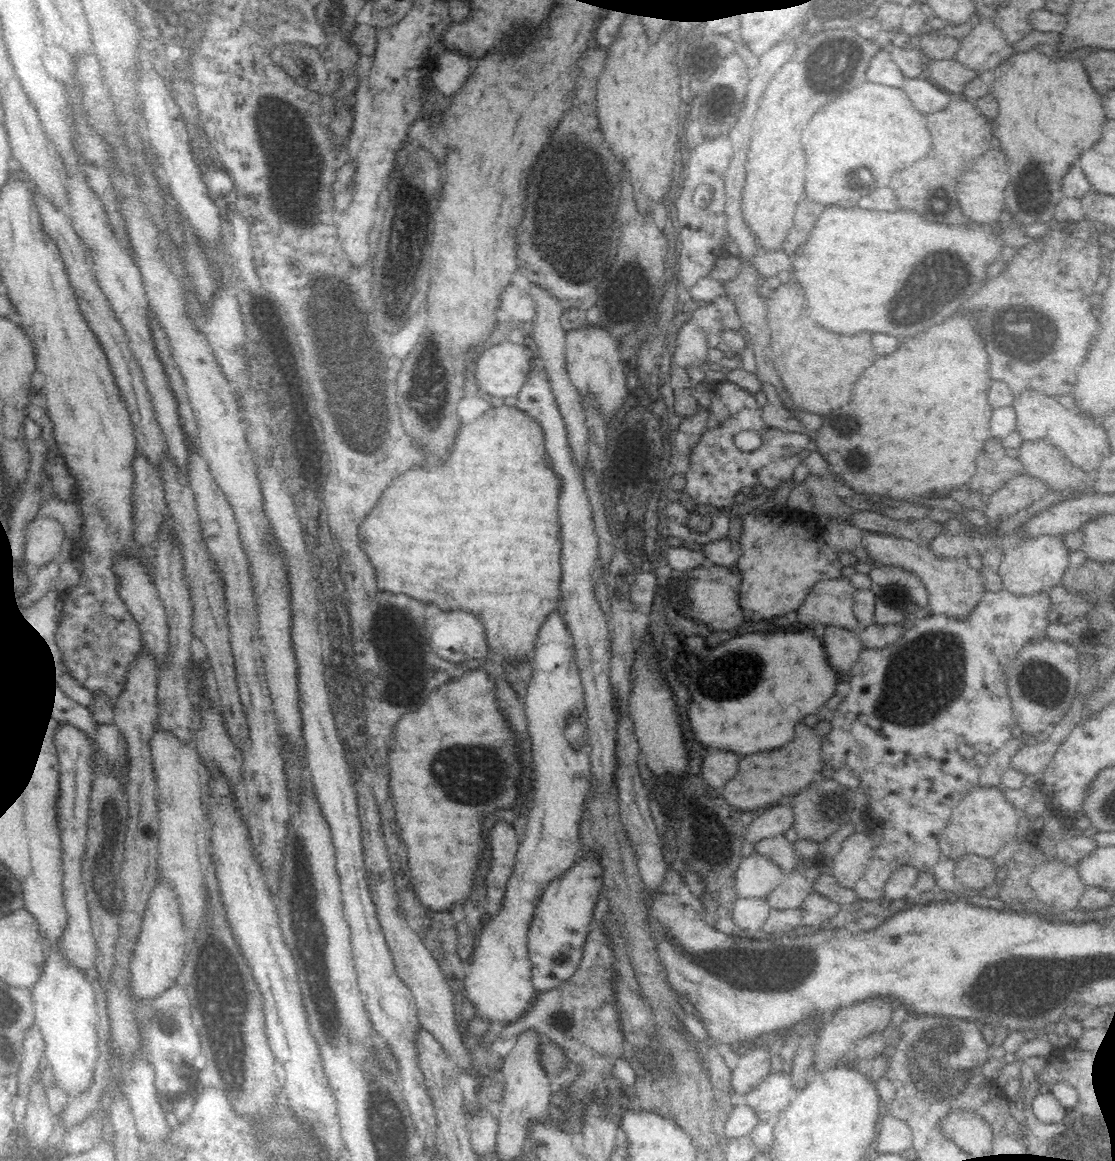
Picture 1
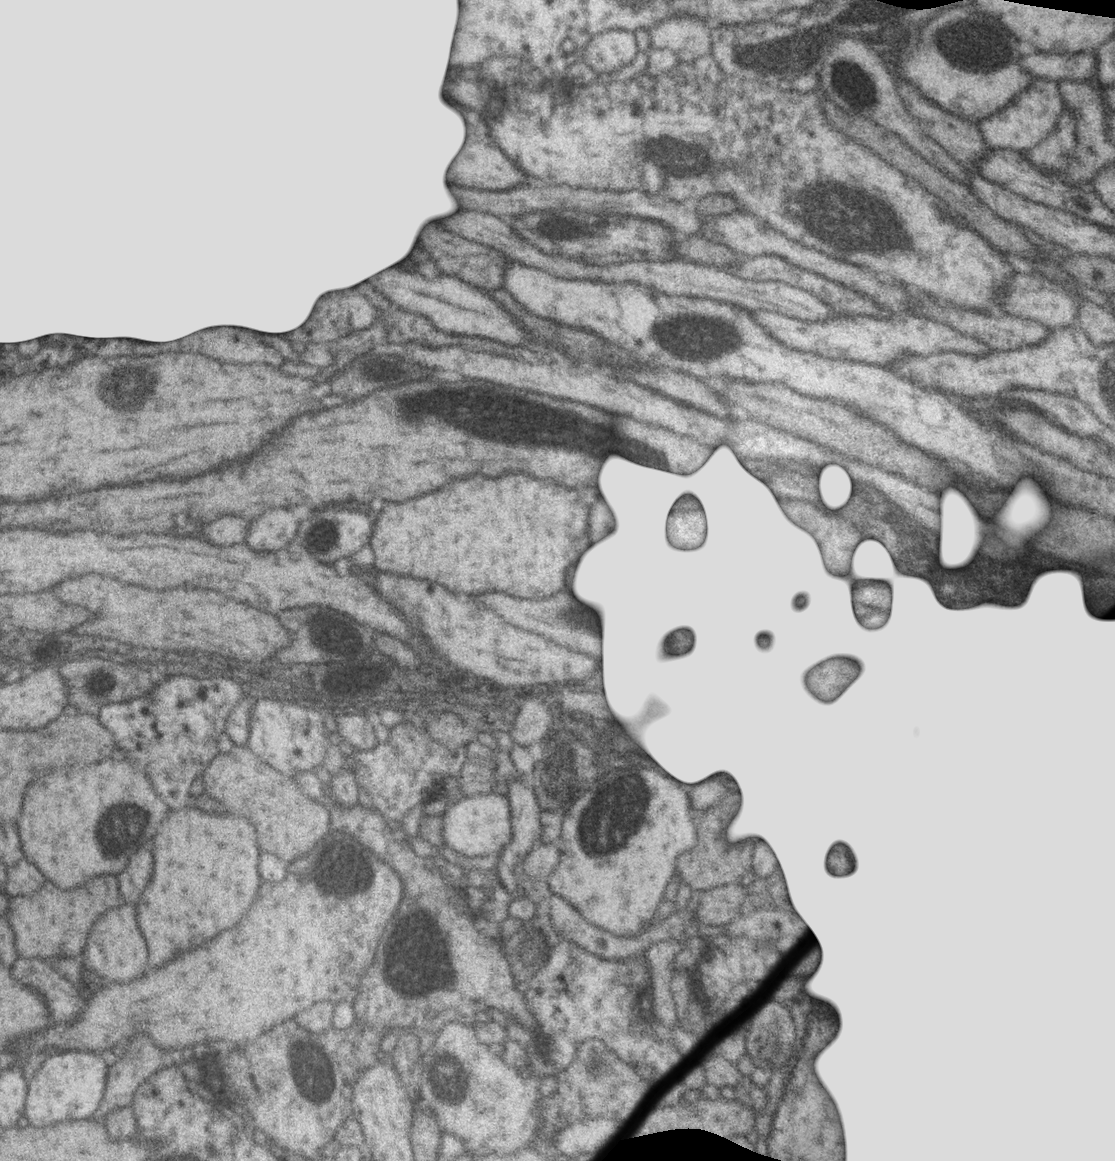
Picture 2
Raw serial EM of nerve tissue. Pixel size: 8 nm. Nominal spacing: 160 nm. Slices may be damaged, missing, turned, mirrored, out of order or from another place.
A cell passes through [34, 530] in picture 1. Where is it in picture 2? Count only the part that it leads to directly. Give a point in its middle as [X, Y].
[608, 50]

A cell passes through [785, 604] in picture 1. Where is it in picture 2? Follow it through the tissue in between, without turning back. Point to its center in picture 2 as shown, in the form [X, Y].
[480, 825]

